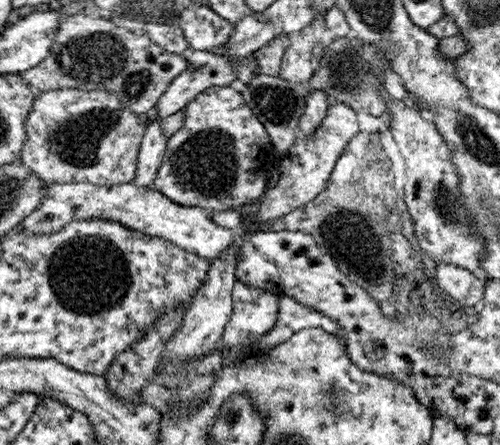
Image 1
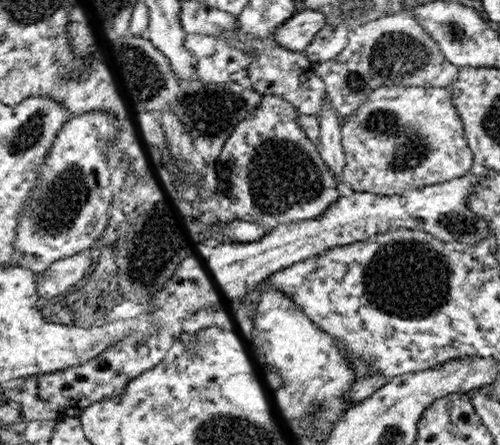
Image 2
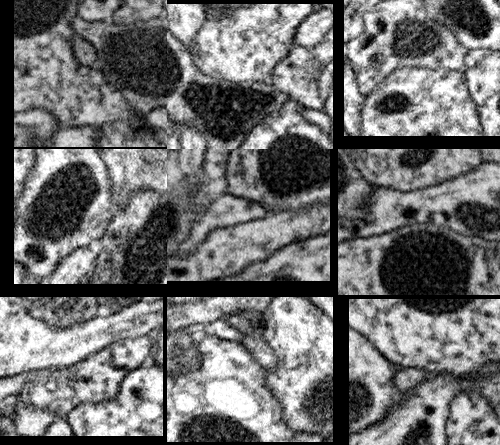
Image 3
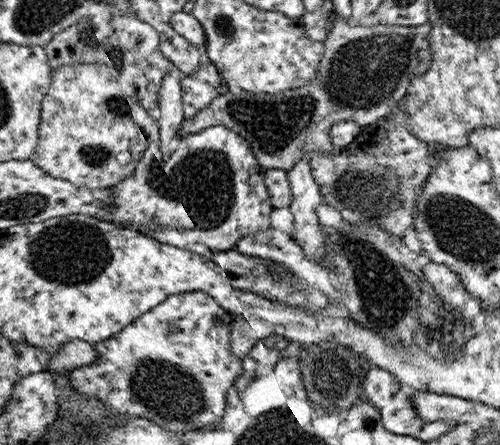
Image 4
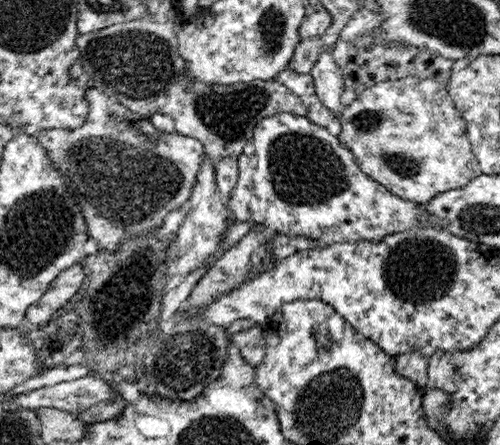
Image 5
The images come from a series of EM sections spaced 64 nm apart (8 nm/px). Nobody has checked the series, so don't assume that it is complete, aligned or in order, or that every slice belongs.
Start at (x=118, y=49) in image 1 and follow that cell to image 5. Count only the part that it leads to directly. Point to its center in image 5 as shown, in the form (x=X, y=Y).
(x=362, y=68)

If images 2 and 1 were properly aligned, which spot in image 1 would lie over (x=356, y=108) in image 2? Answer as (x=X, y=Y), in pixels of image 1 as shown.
(x=133, y=104)

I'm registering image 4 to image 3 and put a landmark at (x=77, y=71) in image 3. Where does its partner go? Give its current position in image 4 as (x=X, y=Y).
(x=432, y=77)

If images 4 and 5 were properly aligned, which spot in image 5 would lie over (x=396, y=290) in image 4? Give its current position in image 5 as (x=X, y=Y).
(x=111, y=292)

